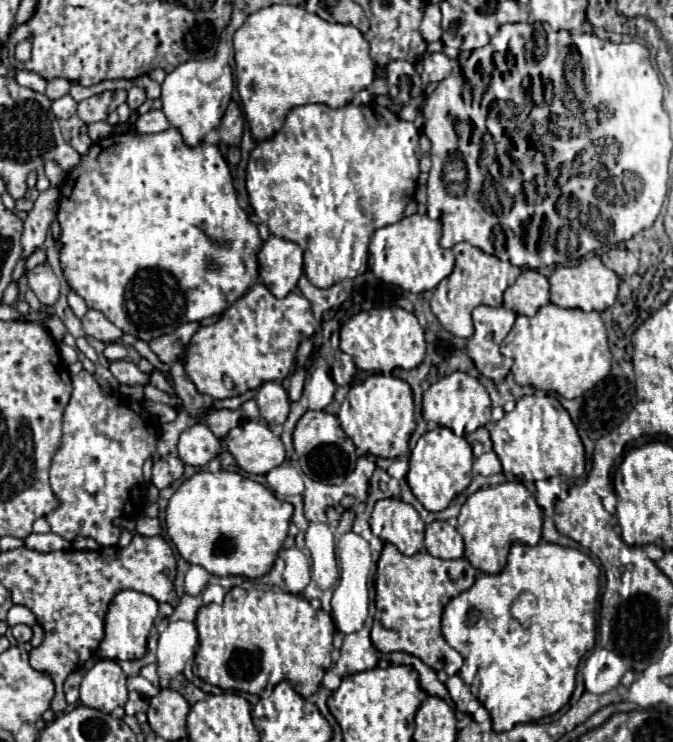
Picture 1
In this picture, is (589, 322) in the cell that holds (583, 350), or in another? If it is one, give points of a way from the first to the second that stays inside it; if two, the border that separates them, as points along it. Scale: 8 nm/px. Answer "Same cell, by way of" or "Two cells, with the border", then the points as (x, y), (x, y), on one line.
Same cell, by way of (577, 334)

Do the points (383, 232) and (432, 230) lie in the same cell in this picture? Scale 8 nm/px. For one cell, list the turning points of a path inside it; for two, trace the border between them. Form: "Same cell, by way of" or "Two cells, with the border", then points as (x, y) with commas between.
Same cell, by way of (384, 232), (393, 236), (418, 236)

